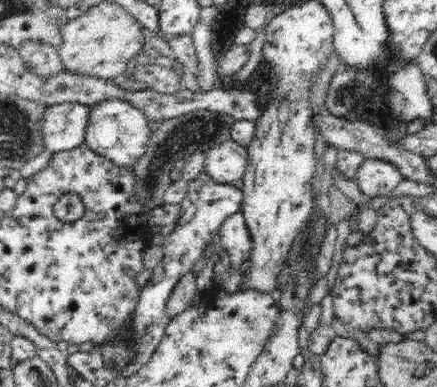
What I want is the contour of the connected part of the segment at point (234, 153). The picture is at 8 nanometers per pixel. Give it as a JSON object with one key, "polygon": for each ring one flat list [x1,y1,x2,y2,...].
{"polygon":[[231,139,205,152,204,171,220,184,242,179,247,167,247,148]]}

